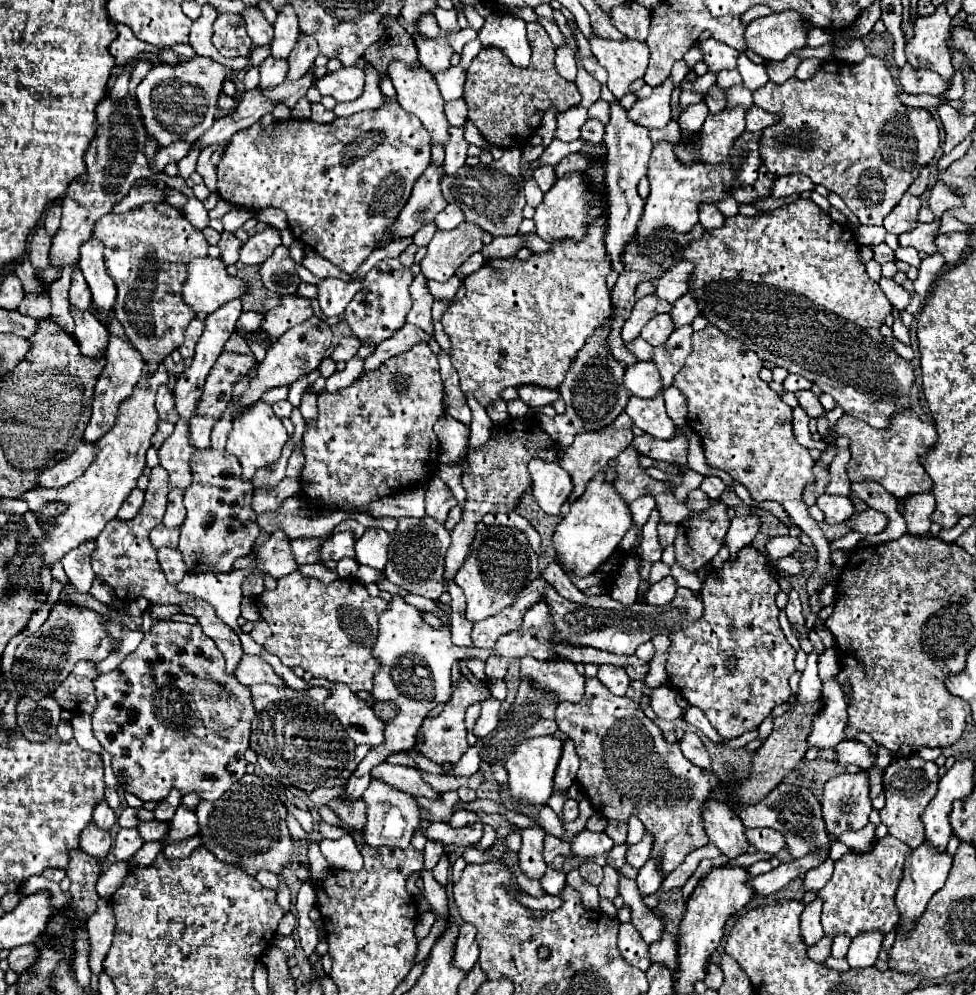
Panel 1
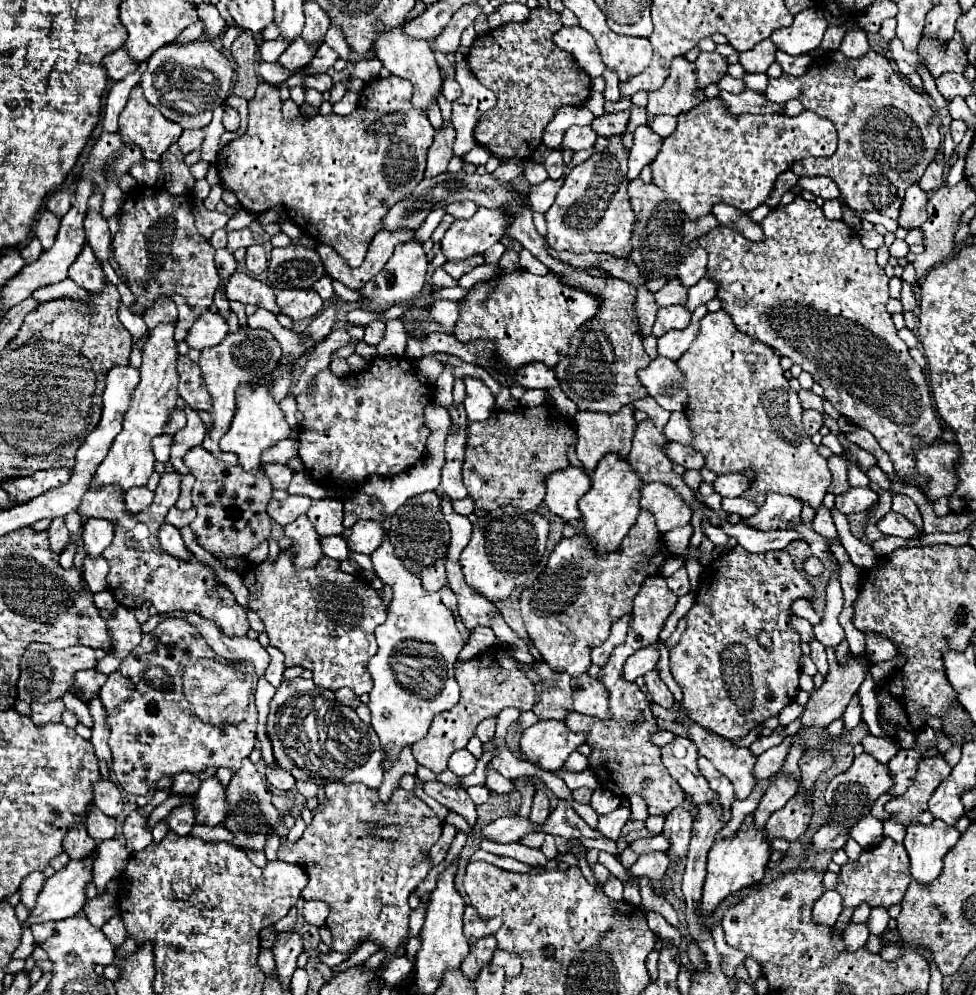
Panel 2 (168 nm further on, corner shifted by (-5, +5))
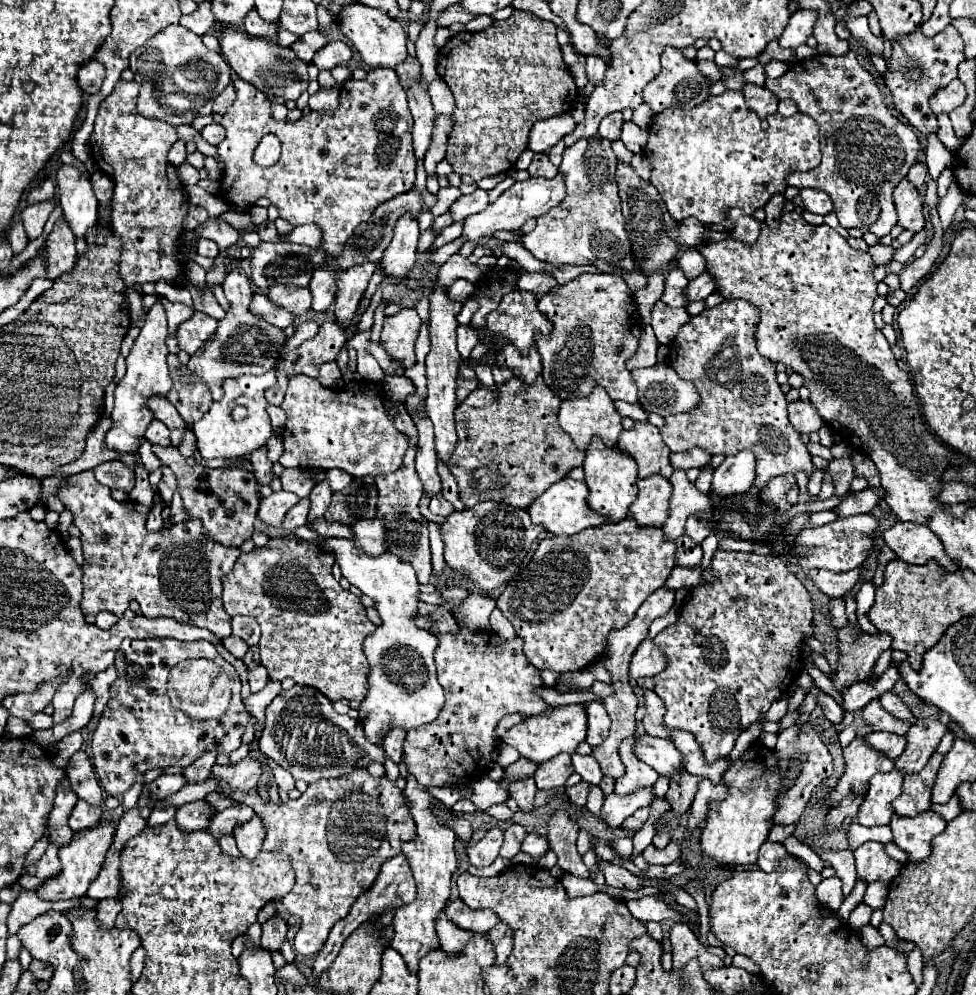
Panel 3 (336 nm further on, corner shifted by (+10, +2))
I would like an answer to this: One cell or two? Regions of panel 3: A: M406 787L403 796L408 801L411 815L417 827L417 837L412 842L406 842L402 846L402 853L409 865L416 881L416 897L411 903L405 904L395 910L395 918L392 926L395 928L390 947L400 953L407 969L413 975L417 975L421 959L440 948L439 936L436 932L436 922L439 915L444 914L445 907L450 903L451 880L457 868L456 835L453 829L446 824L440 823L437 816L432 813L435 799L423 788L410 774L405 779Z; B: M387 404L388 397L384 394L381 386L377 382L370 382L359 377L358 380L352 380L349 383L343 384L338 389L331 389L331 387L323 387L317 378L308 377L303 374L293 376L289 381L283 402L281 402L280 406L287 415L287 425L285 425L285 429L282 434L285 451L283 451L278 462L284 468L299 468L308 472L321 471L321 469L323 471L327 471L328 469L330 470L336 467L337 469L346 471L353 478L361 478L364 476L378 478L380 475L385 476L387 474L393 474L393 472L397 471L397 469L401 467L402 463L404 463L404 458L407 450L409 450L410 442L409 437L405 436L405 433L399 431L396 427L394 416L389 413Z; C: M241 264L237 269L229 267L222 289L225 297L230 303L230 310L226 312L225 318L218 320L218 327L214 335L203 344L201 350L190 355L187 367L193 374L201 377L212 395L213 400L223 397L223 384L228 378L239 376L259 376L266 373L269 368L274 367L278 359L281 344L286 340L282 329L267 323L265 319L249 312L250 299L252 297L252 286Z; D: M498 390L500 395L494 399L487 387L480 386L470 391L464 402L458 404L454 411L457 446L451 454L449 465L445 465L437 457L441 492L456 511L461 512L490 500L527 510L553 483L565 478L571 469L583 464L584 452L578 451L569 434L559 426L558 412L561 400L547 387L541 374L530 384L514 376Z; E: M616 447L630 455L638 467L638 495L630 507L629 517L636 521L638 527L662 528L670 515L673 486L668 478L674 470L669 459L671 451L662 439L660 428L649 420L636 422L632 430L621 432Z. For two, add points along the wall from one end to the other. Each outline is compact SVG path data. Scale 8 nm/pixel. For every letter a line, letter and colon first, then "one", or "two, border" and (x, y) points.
A: one
B: one
C: one
D: two, border (448, 465), (448, 470), (456, 481), (458, 496), (466, 507)
E: two, border (667, 478), (659, 474), (651, 474), (638, 479)

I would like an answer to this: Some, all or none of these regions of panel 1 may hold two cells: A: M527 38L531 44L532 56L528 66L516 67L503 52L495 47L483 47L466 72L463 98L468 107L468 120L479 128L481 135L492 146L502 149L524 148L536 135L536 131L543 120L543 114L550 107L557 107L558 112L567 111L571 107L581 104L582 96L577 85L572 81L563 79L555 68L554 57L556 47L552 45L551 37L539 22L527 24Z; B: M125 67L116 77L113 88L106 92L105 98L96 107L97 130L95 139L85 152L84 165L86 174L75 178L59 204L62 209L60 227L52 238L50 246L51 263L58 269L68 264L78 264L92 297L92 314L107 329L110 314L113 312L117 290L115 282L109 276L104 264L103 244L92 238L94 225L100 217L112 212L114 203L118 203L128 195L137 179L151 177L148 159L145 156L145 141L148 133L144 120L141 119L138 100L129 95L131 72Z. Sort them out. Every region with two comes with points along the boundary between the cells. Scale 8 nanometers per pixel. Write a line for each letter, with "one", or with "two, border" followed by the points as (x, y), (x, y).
A: one
B: two, border (91, 238), (88, 238), (79, 247), (78, 263)

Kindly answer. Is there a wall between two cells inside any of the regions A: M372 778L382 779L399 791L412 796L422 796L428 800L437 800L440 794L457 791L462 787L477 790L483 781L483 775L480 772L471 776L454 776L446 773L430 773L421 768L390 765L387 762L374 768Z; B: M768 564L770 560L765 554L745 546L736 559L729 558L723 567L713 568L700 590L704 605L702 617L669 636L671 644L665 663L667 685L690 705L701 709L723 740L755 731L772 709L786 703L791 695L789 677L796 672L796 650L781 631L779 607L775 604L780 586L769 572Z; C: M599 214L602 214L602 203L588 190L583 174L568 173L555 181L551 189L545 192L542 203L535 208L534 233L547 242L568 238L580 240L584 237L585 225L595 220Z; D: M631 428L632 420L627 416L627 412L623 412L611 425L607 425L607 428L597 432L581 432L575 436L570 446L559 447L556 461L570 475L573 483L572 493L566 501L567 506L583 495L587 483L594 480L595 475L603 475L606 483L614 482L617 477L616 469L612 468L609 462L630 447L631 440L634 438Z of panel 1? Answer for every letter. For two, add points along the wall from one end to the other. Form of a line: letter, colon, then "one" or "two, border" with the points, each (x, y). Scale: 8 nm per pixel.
A: two, border (416, 769), (418, 774), (440, 793)
B: one
C: one
D: one

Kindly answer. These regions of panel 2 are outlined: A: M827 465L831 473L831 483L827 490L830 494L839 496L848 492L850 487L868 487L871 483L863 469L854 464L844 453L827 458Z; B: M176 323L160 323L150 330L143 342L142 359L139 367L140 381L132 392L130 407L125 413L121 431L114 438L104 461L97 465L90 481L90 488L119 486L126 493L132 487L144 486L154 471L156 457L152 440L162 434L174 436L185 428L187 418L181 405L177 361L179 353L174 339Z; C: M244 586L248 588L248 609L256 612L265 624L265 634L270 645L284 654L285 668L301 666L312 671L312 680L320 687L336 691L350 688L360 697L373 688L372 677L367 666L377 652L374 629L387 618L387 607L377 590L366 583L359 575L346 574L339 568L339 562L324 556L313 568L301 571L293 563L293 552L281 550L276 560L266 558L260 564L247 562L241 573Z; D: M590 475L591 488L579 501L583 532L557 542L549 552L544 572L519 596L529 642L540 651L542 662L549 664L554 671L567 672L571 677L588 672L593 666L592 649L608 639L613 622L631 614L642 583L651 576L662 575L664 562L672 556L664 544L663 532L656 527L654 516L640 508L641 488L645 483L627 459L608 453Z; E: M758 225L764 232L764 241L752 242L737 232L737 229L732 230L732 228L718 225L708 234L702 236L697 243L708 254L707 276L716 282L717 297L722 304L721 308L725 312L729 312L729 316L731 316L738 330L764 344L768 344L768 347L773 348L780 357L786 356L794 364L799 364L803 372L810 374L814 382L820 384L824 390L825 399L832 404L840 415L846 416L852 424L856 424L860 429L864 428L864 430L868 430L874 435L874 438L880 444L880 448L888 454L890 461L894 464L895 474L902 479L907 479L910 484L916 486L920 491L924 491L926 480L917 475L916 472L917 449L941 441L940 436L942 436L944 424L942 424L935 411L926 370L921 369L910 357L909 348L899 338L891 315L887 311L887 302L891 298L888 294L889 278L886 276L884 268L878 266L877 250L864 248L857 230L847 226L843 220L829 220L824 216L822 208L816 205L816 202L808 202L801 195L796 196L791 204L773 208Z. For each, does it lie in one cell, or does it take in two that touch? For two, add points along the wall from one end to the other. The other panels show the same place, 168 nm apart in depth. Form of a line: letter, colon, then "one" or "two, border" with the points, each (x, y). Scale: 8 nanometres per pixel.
A: two, border (841, 455), (847, 464), (847, 477), (851, 486)
B: two, border (180, 405), (169, 414), (162, 428), (163, 433)
C: one
D: two, border (641, 510), (635, 523), (612, 551), (597, 552), (592, 539), (582, 533)
E: one

